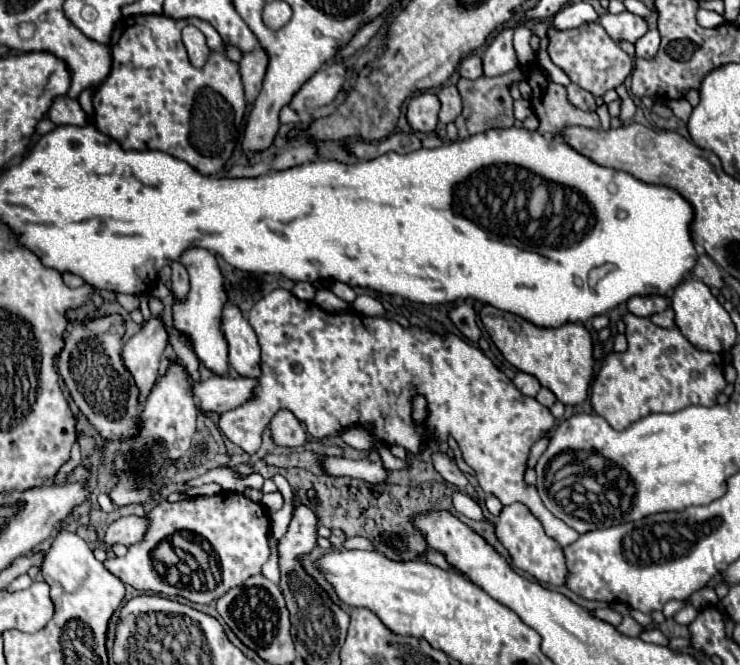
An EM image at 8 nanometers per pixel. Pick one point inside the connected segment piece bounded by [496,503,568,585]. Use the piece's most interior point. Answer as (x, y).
(532, 550)

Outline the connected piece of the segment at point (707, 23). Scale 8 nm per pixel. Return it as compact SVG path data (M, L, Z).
M698 9L696 11L696 19L702 27L718 27L720 23L724 23L724 17L714 13L714 11L706 11L706 9Z

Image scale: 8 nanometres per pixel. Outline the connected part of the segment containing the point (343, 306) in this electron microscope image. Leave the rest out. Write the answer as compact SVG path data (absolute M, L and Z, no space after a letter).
M318 289L314 303L316 303L318 307L324 307L324 311L346 311L346 309L348 309L348 303L342 301L342 299L338 299L338 297L336 297L332 291L328 291L328 289Z

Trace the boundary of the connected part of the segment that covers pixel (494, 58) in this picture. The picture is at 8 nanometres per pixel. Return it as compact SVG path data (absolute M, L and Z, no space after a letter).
M504 29L496 35L496 39L488 45L482 61L484 61L484 75L498 77L518 67L518 59L512 47L512 29Z

